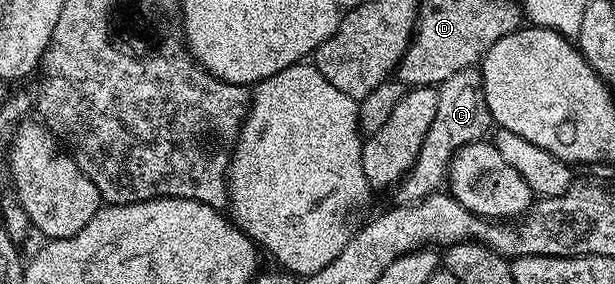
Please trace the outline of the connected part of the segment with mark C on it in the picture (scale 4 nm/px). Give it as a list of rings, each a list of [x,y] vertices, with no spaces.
[[[477,68],[456,71],[456,75],[444,79],[437,90],[436,119],[432,119],[432,127],[428,127],[428,135],[424,135],[424,143],[420,143],[416,163],[396,189],[397,200],[402,203],[417,203],[439,192],[447,184],[450,161],[456,150],[473,141],[483,140],[492,129],[488,103],[484,99],[482,75]]]

